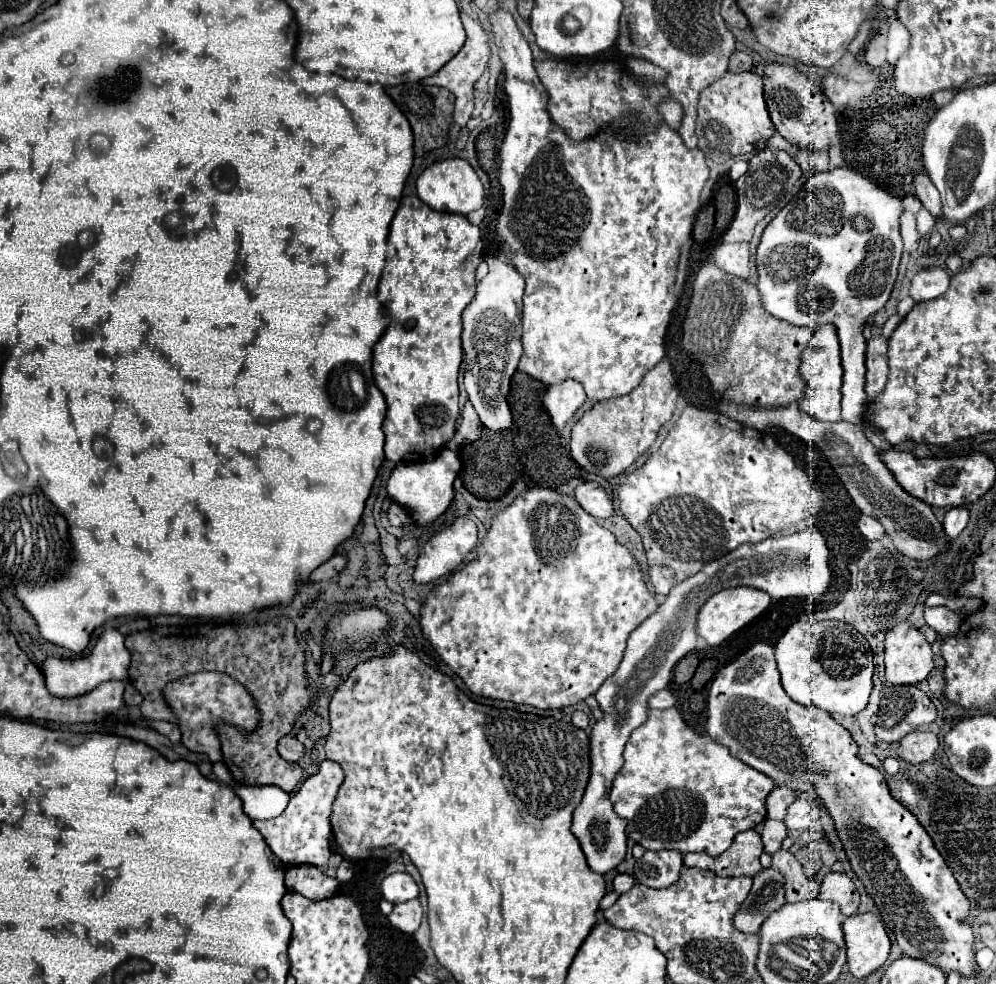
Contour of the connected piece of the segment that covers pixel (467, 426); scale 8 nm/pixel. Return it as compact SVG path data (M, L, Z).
M466 403L462 409L462 421L460 421L452 441L446 443L446 447L452 451L458 451L462 445L476 441L480 437L480 431L482 431L482 425L478 421L478 415L474 413L474 407L470 403Z

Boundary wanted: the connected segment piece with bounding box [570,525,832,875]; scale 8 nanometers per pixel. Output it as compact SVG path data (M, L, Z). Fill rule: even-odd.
M816 525L786 537L770 537L754 545L740 545L728 555L706 563L696 575L674 585L674 591L668 593L660 609L630 633L620 667L594 693L604 717L596 721L590 731L590 779L580 805L572 815L570 831L580 841L590 869L604 875L612 871L626 855L626 821L616 815L608 793L614 777L624 765L622 751L628 737L648 719L648 699L660 689L666 689L674 665L686 653L698 647L696 615L700 607L714 593L738 585L766 591L776 601L788 597L816 599L828 591L832 581L828 555L830 551L826 547L826 539Z

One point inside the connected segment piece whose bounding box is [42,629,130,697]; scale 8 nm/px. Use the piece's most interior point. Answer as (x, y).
(108, 660)

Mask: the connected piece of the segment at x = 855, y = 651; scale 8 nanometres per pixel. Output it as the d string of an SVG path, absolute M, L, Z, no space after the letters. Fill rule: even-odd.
M808 621L794 623L776 643L774 655L778 661L778 671L782 675L782 687L794 701L802 705L816 705L828 713L838 715L856 715L868 705L872 691L872 651L864 635L860 635L852 625L842 621Z

